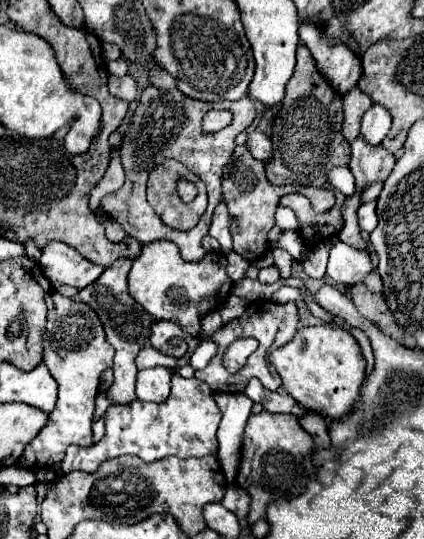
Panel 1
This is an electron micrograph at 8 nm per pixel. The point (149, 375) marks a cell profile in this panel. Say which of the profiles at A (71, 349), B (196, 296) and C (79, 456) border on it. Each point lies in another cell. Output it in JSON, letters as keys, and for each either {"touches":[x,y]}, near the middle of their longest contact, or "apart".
{"A":"apart","B":"apart","C":{"touches":[162,401]}}

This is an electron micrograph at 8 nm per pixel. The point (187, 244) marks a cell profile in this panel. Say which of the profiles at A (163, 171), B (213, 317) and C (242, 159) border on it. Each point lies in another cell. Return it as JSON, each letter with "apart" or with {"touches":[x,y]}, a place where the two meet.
{"A":{"touches":[191,173]},"B":"apart","C":{"touches":[222,171]}}

